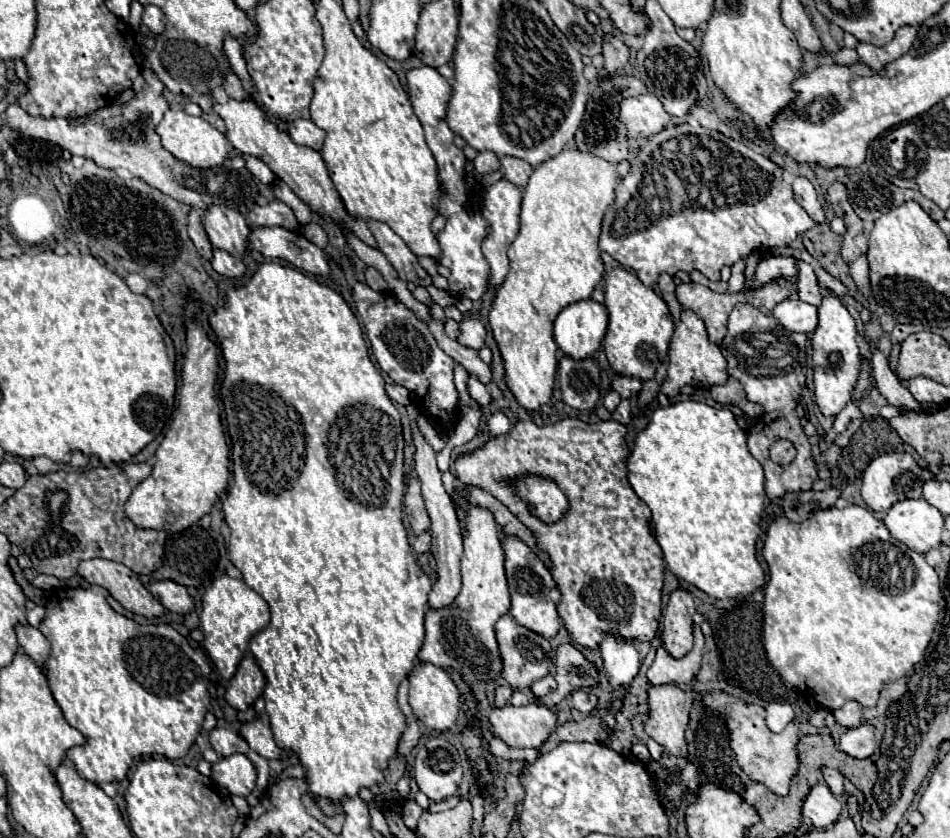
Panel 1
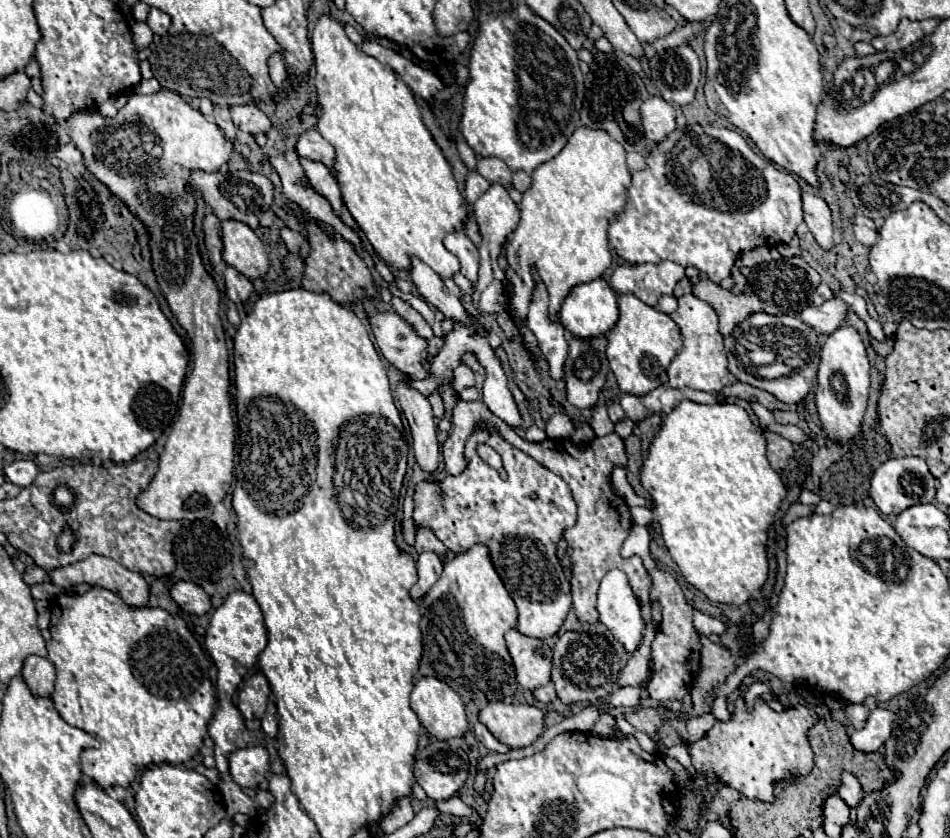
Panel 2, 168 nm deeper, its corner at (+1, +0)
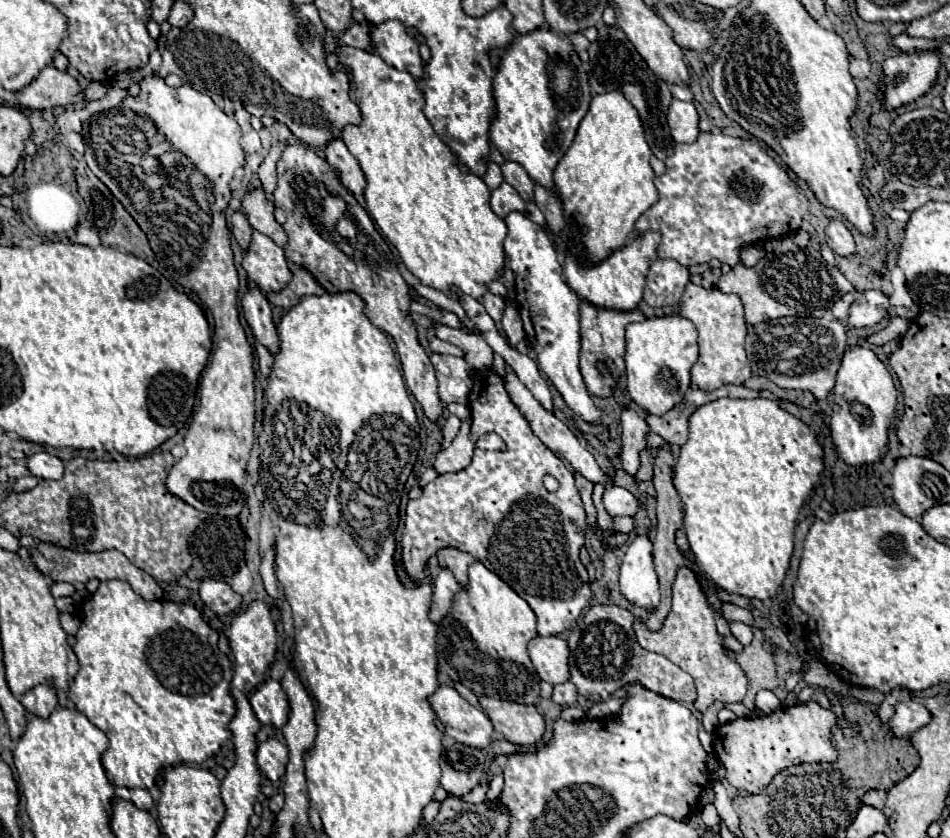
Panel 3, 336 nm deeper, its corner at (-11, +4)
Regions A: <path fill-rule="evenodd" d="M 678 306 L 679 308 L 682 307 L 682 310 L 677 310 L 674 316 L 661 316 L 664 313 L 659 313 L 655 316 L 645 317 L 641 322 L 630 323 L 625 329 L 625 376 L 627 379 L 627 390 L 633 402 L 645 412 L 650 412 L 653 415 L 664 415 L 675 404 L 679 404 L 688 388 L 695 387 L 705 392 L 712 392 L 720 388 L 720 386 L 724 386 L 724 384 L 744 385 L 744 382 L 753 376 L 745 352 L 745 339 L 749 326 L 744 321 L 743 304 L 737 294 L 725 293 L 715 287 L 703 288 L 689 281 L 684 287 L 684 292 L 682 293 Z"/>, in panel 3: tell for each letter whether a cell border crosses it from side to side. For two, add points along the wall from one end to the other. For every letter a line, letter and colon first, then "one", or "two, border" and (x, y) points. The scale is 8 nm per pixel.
A: two, border (676, 313), (689, 319), (697, 332), (698, 354), (689, 370), (691, 386)

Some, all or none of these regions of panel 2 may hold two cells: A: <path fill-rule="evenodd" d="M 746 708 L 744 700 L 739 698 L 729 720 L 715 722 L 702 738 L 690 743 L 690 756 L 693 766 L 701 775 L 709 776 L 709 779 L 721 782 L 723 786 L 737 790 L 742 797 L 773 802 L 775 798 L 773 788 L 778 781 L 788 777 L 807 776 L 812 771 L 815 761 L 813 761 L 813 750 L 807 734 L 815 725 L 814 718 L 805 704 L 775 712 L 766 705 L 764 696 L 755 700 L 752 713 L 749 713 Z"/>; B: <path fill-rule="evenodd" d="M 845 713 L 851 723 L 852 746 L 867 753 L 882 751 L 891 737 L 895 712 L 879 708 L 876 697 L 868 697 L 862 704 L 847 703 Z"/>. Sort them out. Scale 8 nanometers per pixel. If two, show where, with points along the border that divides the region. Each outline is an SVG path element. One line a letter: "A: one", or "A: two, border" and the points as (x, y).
A: one
B: two, border (877, 707), (868, 715), (862, 727), (852, 730)

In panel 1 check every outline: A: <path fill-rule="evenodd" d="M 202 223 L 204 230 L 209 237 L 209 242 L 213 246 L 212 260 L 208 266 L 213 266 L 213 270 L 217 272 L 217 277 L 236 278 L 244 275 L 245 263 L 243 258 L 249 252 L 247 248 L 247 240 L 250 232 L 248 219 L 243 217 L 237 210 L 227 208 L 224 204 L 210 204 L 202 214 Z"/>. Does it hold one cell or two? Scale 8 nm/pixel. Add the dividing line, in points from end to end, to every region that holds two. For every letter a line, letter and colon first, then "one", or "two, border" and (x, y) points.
A: two, border (214, 249), (216, 247), (225, 249), (242, 259)

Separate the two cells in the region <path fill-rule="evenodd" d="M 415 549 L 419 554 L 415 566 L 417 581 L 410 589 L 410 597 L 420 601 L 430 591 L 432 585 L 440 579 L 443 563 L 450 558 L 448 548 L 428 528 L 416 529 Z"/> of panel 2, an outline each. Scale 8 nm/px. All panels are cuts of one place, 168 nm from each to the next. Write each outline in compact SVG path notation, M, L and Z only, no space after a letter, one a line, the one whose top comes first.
M428 528L416 529L415 535L415 549L417 554L420 555L422 552L434 552L434 554L437 554L444 562L447 558L450 558L451 555L448 548L446 548L440 540L436 539L434 533L429 531Z
M422 552L419 555L418 561L415 563L417 581L410 589L410 597L417 601L423 599L432 585L440 579L443 563L444 561L434 552Z

